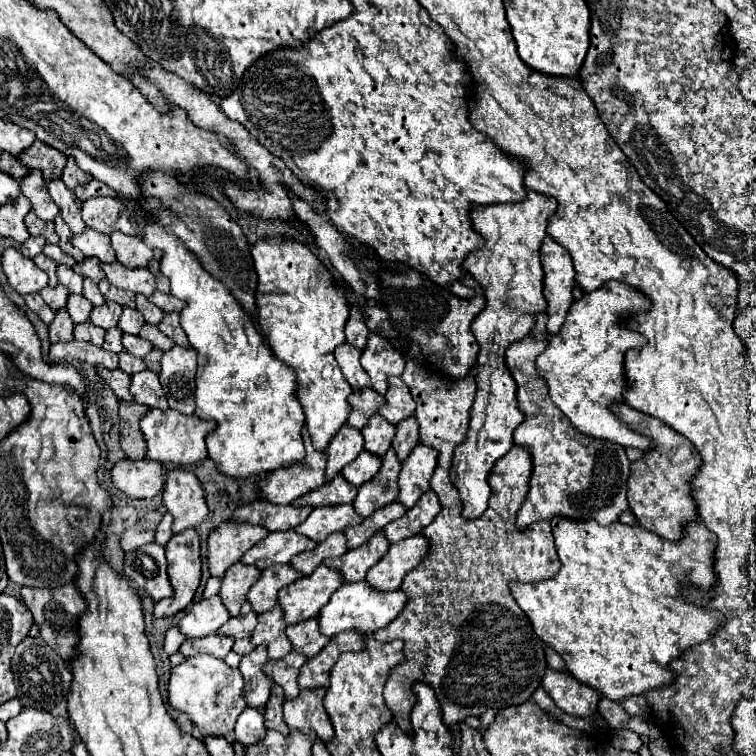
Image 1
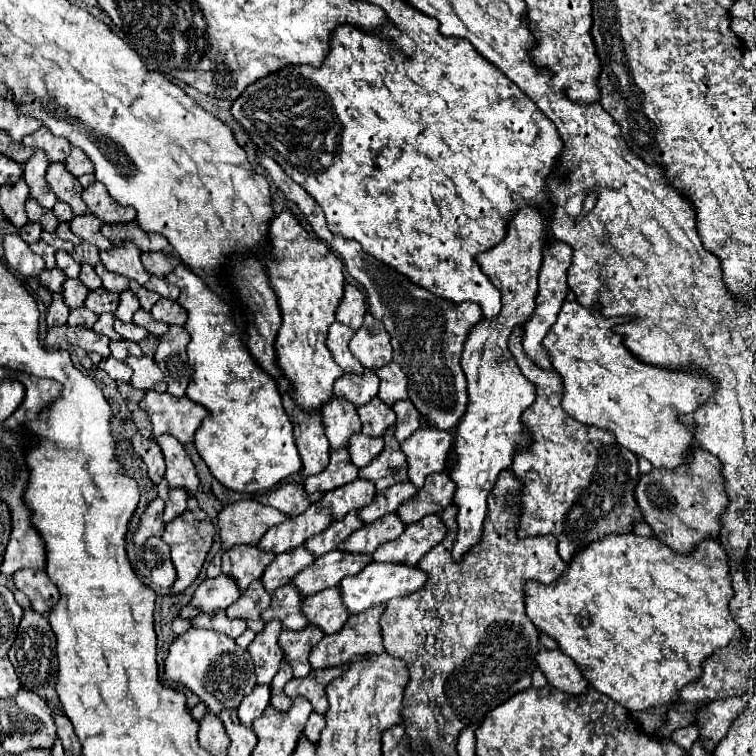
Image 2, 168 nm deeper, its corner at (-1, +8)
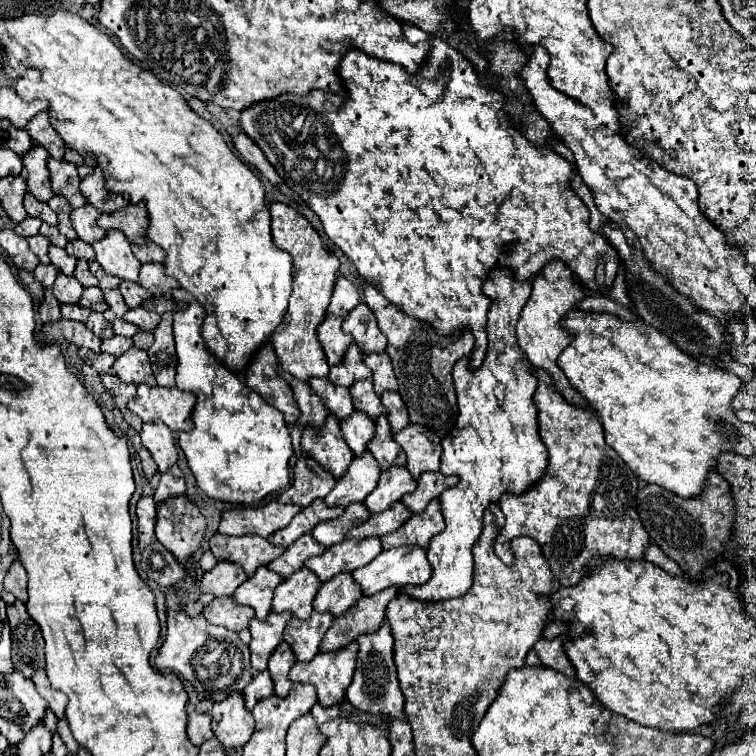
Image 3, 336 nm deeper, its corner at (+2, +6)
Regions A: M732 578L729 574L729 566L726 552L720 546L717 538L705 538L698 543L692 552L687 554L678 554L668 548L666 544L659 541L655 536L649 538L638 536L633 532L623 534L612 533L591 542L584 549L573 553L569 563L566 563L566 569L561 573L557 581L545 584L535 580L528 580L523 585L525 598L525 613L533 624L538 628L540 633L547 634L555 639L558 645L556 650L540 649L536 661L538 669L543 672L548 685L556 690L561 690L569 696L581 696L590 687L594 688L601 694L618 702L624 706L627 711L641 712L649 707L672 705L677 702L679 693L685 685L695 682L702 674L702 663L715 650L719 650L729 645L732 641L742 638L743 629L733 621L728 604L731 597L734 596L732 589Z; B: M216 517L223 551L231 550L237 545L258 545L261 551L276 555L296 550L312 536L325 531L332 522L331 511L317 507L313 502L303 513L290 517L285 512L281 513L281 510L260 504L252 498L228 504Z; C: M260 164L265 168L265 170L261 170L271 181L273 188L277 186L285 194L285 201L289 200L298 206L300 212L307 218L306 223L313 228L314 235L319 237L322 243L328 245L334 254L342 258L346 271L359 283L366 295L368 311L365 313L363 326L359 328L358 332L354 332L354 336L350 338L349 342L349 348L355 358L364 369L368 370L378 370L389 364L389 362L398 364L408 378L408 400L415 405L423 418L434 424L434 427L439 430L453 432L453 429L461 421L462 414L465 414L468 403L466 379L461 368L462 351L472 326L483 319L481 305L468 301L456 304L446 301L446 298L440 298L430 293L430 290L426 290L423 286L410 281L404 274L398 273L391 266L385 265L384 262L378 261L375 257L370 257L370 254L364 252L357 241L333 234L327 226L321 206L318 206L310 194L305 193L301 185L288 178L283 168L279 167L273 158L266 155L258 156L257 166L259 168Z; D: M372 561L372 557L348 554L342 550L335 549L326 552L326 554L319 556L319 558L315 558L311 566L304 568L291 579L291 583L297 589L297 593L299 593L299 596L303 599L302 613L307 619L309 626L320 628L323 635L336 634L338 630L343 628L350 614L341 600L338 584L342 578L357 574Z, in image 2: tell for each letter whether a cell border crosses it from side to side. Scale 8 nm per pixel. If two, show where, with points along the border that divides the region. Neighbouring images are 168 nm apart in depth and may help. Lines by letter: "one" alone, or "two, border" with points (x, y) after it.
A: two, border (558, 649), (560, 648), (574, 662), (590, 686)
B: two, border (289, 517), (273, 525), (260, 538), (258, 544)
C: two, border (369, 310), (389, 335), (392, 361)
D: two, border (337, 587), (323, 589), (303, 600)

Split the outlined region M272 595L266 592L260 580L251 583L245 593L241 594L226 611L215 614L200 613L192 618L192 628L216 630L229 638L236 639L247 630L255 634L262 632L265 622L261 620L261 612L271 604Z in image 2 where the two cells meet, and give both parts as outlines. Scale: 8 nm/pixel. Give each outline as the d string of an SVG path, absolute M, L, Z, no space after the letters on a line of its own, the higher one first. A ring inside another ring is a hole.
M260 580L251 583L245 593L226 609L226 616L232 619L242 619L247 628L255 634L262 632L265 622L261 620L261 612L271 604L272 595L266 592Z
M217 611L215 614L200 613L191 621L192 628L216 630L229 638L236 639L247 630L247 623L242 619L232 619L226 616L226 611Z

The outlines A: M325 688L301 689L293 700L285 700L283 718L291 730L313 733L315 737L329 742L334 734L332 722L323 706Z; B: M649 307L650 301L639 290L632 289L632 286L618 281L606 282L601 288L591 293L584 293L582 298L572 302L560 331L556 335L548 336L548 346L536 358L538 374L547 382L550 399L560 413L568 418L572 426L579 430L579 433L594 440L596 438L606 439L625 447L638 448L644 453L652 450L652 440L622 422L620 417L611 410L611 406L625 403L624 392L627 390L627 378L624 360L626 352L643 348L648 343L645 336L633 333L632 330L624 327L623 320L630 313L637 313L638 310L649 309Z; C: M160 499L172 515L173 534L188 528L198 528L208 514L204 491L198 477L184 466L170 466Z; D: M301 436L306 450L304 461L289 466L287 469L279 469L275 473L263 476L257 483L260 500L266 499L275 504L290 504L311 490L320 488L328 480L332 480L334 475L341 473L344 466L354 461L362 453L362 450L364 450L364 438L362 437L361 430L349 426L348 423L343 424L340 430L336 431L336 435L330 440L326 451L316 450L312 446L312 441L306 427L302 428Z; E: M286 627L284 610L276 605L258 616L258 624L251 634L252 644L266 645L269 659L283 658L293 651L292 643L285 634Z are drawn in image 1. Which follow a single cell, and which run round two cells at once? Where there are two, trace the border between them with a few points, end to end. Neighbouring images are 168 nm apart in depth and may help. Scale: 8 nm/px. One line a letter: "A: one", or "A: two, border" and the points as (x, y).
A: one
B: one
C: one
D: two, border (325, 451), (324, 476), (327, 480)
E: one

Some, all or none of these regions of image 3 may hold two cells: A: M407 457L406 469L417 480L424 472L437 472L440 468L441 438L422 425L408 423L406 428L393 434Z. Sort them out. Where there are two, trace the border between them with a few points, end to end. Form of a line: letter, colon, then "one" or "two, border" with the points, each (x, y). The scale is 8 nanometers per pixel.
A: one

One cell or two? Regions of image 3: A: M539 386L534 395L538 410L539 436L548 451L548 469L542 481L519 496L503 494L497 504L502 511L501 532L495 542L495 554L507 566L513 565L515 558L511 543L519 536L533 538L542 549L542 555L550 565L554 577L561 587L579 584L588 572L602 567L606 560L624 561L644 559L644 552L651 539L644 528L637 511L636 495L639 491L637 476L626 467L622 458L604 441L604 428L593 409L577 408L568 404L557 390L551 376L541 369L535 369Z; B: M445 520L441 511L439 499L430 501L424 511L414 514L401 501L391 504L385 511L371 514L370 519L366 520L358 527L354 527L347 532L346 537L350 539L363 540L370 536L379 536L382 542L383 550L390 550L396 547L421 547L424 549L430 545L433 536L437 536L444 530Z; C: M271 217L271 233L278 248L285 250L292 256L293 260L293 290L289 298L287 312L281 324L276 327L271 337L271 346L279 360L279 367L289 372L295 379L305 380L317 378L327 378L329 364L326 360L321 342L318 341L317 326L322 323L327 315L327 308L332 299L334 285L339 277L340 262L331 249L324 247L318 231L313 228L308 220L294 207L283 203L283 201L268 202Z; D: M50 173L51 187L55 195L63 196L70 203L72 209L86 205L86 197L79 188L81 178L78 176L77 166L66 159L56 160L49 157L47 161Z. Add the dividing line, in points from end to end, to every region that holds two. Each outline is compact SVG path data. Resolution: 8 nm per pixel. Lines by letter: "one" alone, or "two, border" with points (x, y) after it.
A: one
B: two, border (412, 512), (400, 527), (380, 537)
C: one
D: one

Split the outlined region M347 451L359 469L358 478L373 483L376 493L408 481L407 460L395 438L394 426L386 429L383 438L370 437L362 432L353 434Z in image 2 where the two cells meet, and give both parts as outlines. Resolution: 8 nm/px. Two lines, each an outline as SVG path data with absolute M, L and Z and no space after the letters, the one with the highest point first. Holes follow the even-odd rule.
M390 426L383 436L384 447L381 454L359 469L358 478L369 480L376 488L376 493L408 481L408 465L401 445L395 438L395 428Z
M358 432L349 439L347 451L353 464L360 469L367 466L374 458L377 458L381 451L383 451L383 447L383 438L370 437L362 434L362 432Z

